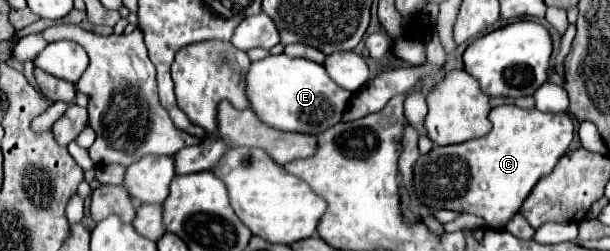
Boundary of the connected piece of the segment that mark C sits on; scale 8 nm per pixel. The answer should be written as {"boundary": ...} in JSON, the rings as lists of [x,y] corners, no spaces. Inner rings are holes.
{"boundary":[[[501,104],[495,106],[489,114],[493,124],[487,136],[467,140],[463,144],[453,146],[435,146],[429,154],[423,154],[415,164],[415,192],[419,202],[431,208],[449,208],[455,212],[469,212],[481,216],[489,228],[503,228],[521,208],[521,202],[533,190],[541,176],[553,172],[559,158],[567,152],[573,140],[573,122],[569,114],[553,114],[541,112],[537,108],[523,110],[515,104]]]}

